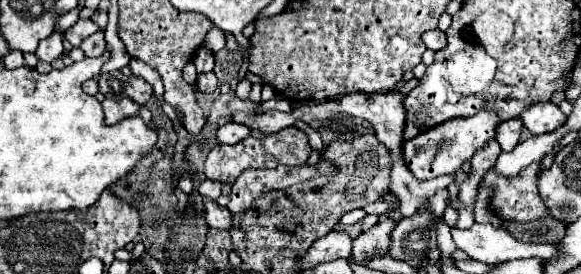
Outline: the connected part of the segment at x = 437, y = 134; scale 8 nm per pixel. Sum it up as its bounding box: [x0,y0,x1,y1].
[403,109,499,179]

